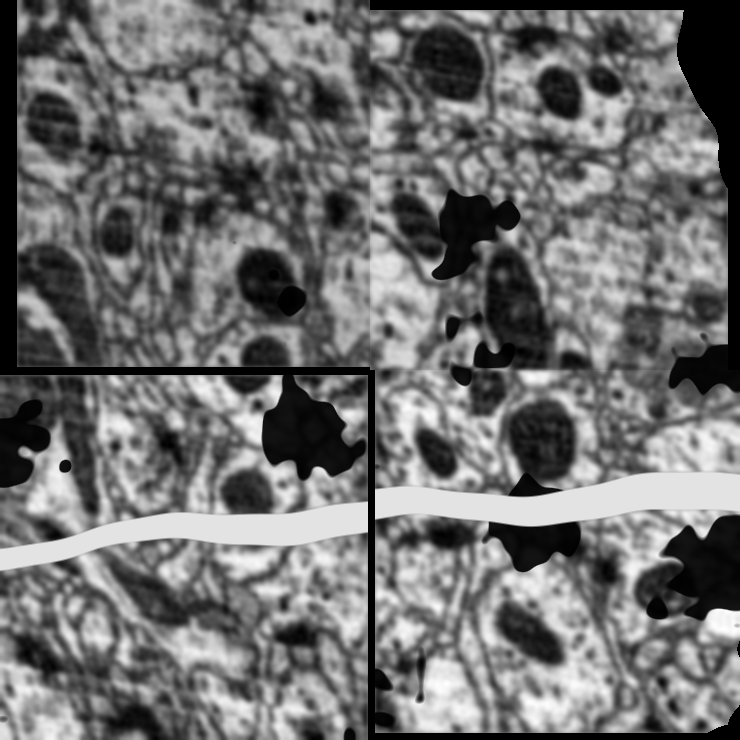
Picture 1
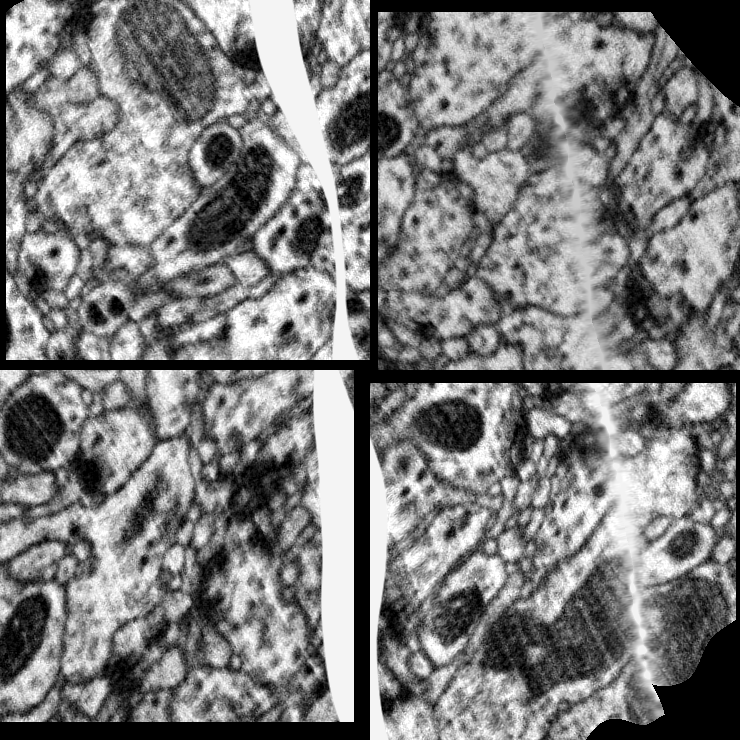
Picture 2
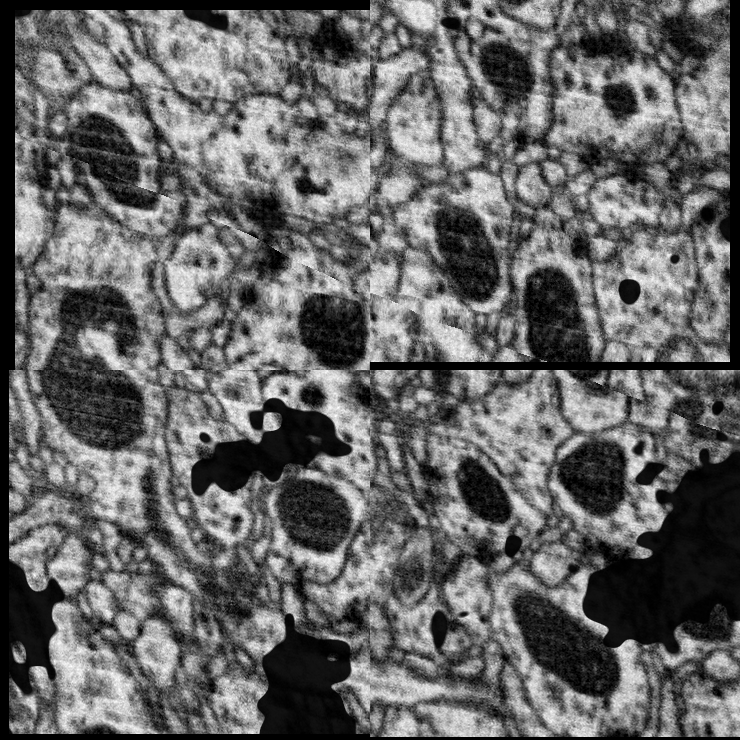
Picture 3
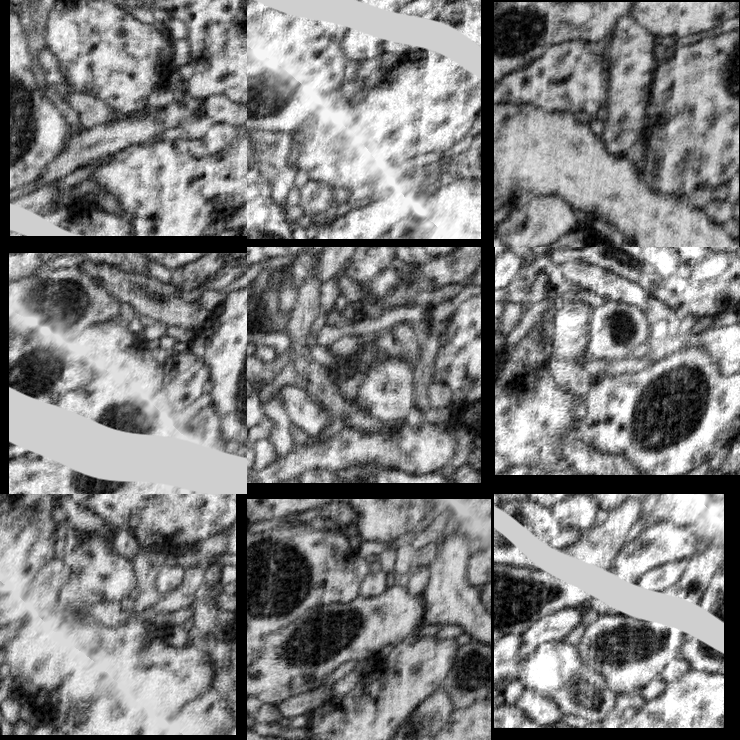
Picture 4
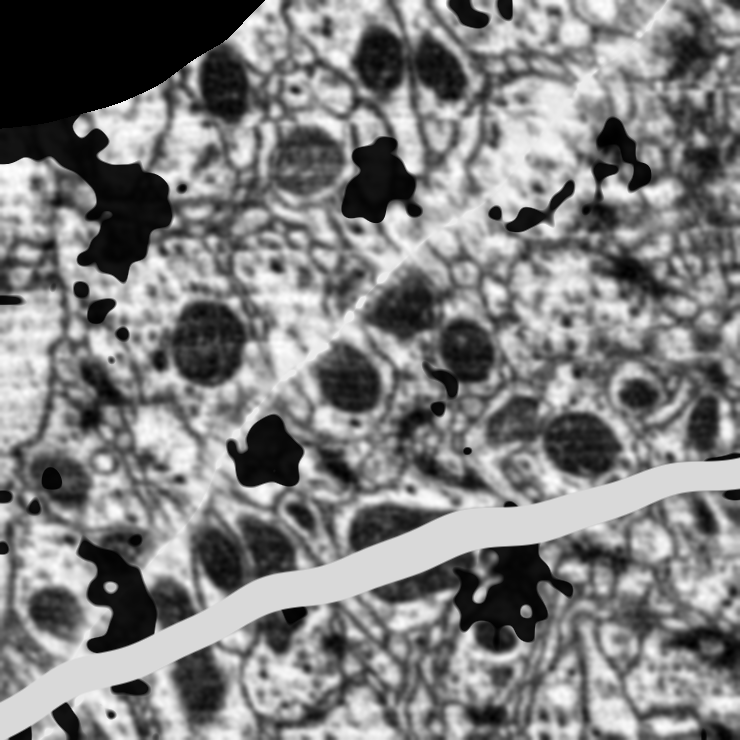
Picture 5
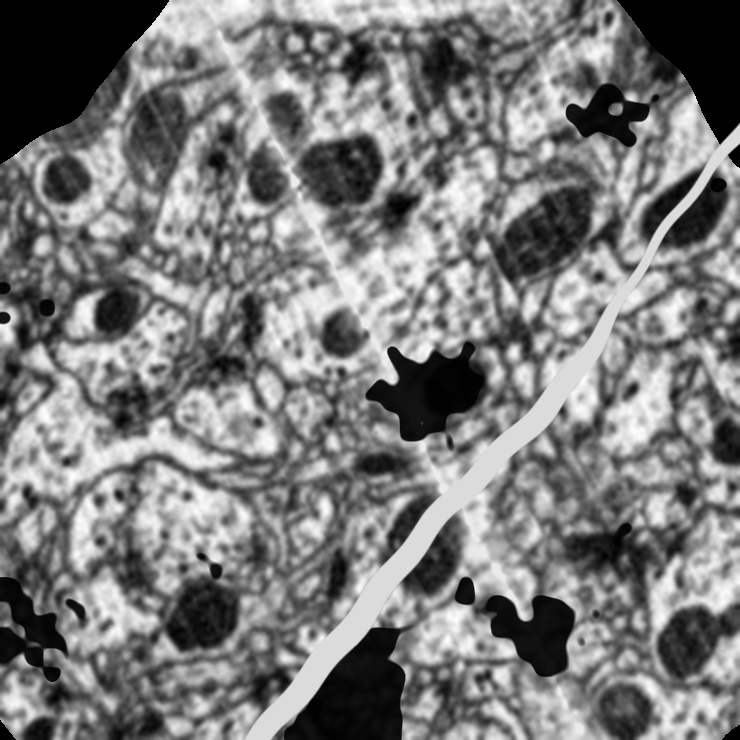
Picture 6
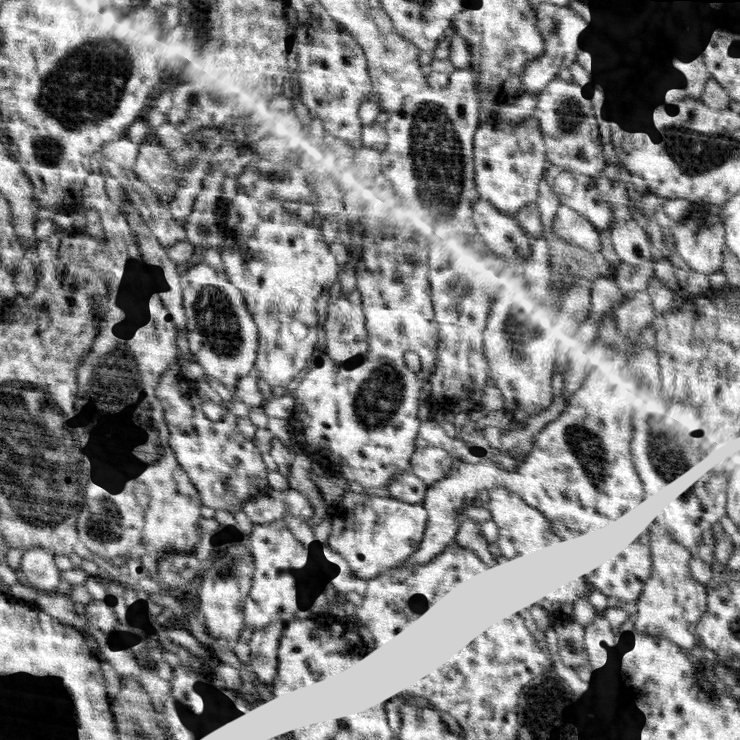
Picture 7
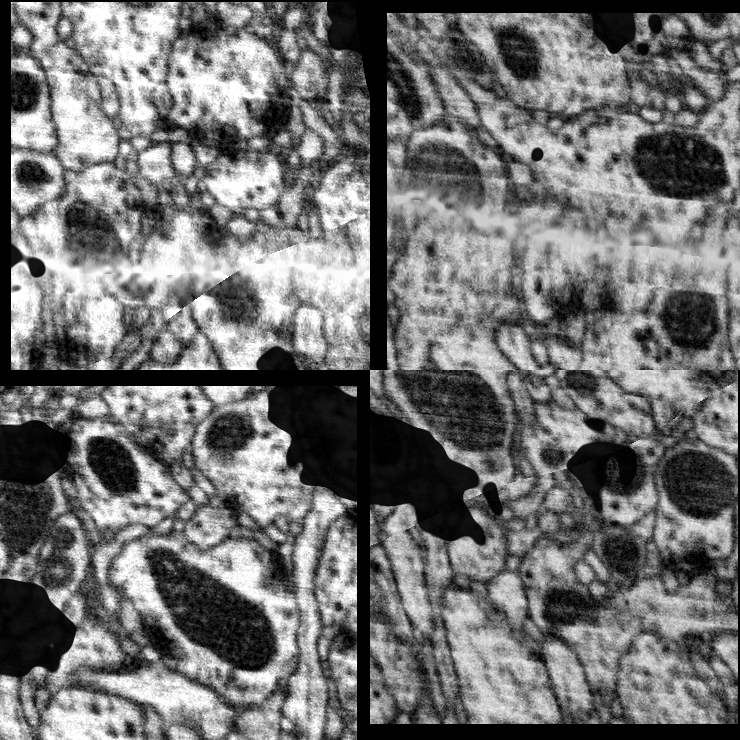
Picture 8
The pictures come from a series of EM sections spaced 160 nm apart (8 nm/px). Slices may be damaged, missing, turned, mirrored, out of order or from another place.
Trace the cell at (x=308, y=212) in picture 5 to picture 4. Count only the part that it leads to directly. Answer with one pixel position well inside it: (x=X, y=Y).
(x=524, y=24)

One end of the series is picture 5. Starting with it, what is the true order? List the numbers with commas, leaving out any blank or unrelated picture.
5, 4, 6, 7, 2, 1, 3, 8

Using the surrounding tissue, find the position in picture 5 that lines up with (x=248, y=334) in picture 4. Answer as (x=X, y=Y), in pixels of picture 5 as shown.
(x=687, y=552)

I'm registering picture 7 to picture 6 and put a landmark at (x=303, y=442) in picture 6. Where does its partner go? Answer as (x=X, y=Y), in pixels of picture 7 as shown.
(x=445, y=487)

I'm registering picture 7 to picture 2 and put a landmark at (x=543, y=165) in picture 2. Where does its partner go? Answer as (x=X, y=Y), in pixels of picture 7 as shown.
(x=536, y=697)

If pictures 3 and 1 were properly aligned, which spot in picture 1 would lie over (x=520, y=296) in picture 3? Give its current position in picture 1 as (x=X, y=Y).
(x=474, y=270)

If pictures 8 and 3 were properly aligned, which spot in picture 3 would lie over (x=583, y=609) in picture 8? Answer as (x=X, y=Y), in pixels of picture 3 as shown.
(x=188, y=628)

